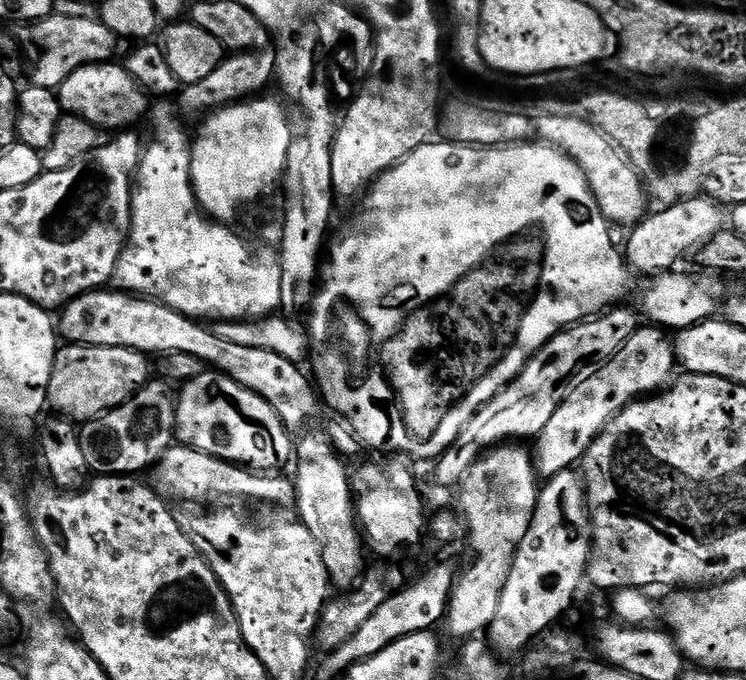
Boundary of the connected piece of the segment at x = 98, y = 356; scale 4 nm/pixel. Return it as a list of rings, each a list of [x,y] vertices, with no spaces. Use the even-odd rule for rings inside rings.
[[[68,344],[56,353],[54,374],[50,378],[48,387],[49,405],[59,415],[68,417],[73,422],[87,422],[95,416],[101,416],[115,408],[120,408],[139,390],[148,383],[149,357],[143,352],[136,352],[133,348],[111,348],[110,346],[90,346],[89,344]]]

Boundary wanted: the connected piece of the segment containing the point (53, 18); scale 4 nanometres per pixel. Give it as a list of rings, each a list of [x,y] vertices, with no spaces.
[[[53,14],[19,30],[19,47],[20,44],[24,47],[24,56],[32,67],[31,83],[43,88],[59,89],[60,84],[74,74],[74,70],[87,64],[106,64],[117,59],[118,38],[114,30],[110,30],[99,18],[66,18]]]

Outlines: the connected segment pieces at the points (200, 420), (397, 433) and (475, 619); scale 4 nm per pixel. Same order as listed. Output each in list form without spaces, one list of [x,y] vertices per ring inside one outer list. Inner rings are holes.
[[[206,370],[201,376],[187,381],[179,389],[176,401],[176,440],[185,448],[193,448],[199,452],[210,454],[219,460],[227,460],[229,464],[239,464],[261,474],[272,474],[277,471],[279,464],[293,459],[294,440],[289,429],[274,414],[270,402],[266,402],[258,394],[238,386],[229,376],[215,370]]]
[[[455,142],[436,143],[423,144],[401,164],[396,164],[389,172],[380,175],[359,201],[360,213],[353,218],[352,225],[336,241],[333,239],[327,245],[326,259],[318,277],[318,291],[307,317],[308,328],[306,327],[315,387],[323,403],[325,400],[340,415],[337,417],[346,421],[357,441],[363,447],[365,444],[368,448],[389,448],[392,452],[401,452],[404,456],[429,462],[435,461],[456,441],[466,422],[470,422],[470,418],[474,418],[483,404],[489,404],[514,380],[528,365],[533,354],[546,346],[546,342],[550,342],[565,328],[595,318],[605,310],[619,305],[623,301],[620,299],[631,290],[634,279],[621,249],[619,252],[612,241],[610,221],[602,214],[596,195],[589,190],[582,170],[559,148],[543,142],[506,144],[498,148]],[[343,300],[360,315],[361,322],[368,327],[372,349],[365,360],[360,356],[352,356],[349,360],[340,361],[340,340],[332,336],[332,327],[336,324],[336,304]]]
[[[508,442],[484,453],[476,465],[466,474],[466,478],[458,486],[460,492],[459,511],[466,525],[466,544],[472,547],[476,557],[468,564],[465,572],[461,571],[452,586],[452,599],[448,602],[446,625],[452,636],[459,638],[476,638],[494,622],[494,614],[498,614],[498,598],[506,586],[506,578],[510,578],[510,566],[514,562],[514,554],[526,538],[526,530],[530,530],[530,522],[534,518],[536,498],[538,495],[538,473],[534,467],[534,456],[527,447],[516,442]]]

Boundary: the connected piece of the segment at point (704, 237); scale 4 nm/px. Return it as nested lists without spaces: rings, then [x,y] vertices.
[[[705,196],[692,197],[674,205],[673,208],[654,212],[629,231],[632,233],[628,236],[628,252],[626,248],[626,260],[631,271],[636,274],[645,272],[645,277],[648,278],[675,269],[676,260],[688,250],[693,251],[704,244],[716,232],[721,231],[726,222],[725,213],[724,216],[722,214],[723,209]]]

